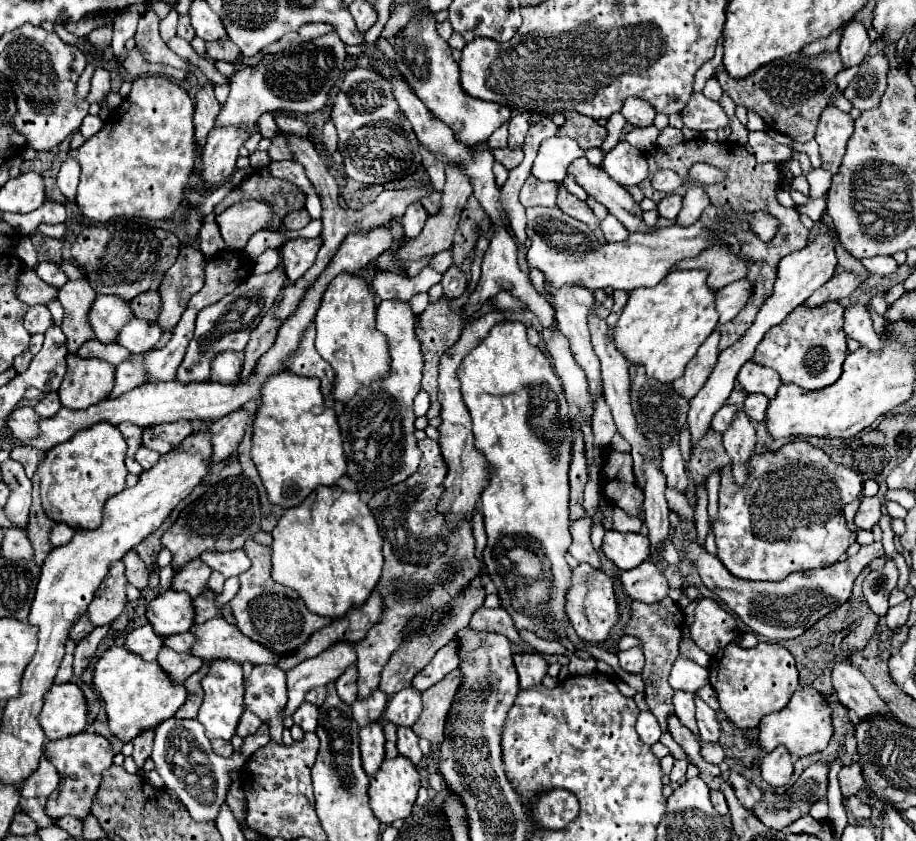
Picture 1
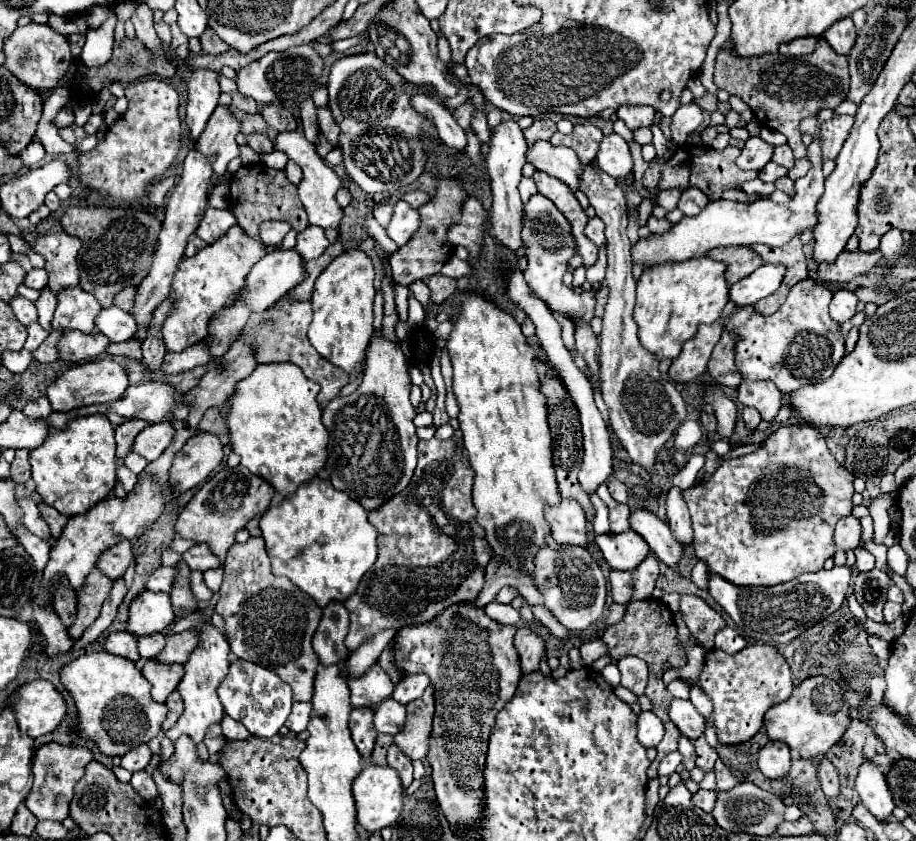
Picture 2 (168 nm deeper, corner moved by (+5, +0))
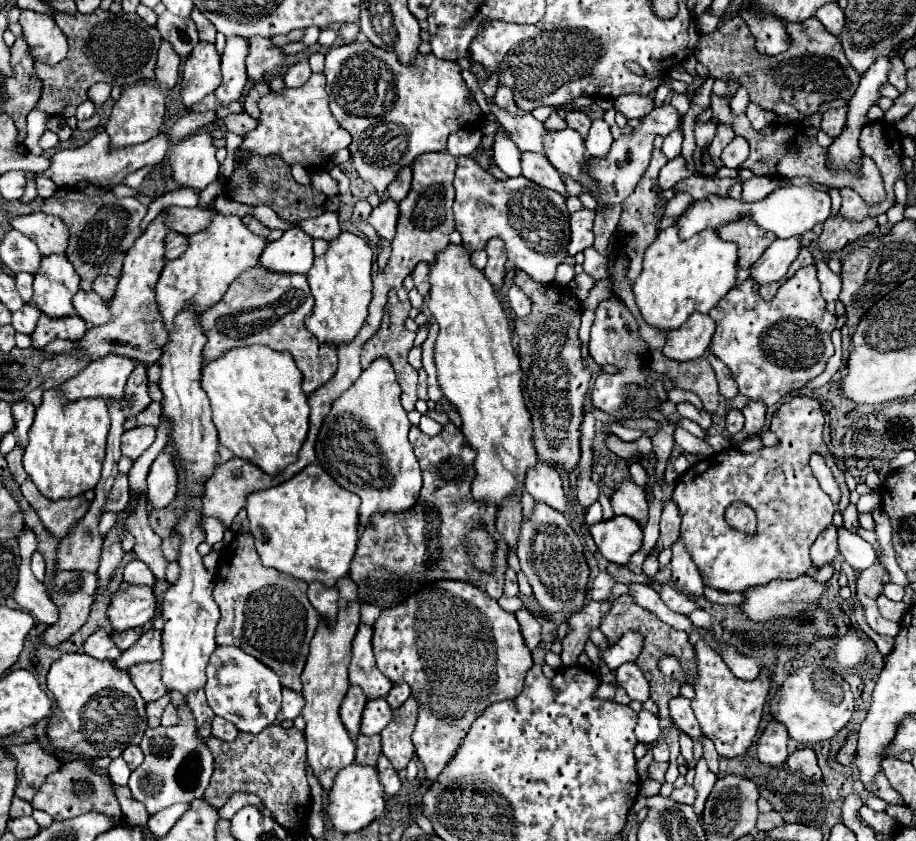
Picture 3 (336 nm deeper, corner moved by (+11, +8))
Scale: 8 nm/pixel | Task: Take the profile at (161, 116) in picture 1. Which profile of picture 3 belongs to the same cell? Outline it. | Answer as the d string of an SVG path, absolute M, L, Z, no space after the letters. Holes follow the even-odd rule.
M138 83L134 87L124 89L104 127L110 137L110 145L112 147L130 147L130 145L144 143L144 141L156 137L164 123L164 115L166 115L166 99L158 85Z

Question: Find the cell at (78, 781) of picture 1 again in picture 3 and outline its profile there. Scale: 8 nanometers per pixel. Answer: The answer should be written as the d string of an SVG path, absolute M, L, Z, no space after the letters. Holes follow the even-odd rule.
M38 741L8 747L8 753L12 753L18 759L16 797L24 801L32 801L40 785L44 785L46 777L62 767L62 761L52 751L42 749Z

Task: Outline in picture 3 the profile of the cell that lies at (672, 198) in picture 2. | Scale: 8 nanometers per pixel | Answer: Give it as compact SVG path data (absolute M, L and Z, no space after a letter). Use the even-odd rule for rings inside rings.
M680 155L680 157L674 157L674 159L670 159L670 161L662 167L660 177L658 177L658 187L660 187L662 191L664 191L664 189L672 189L678 181L682 181L682 179L686 179L686 177L690 177L690 175L692 175L692 171L688 169L684 157L682 157L682 155Z

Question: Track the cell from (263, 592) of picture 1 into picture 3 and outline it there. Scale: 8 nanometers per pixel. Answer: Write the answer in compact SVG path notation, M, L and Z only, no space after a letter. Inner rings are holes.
M238 533L220 553L214 601L222 613L216 627L218 645L236 645L278 673L282 685L300 691L300 673L308 657L308 643L320 623L318 611L306 597L306 583L260 563L250 533Z

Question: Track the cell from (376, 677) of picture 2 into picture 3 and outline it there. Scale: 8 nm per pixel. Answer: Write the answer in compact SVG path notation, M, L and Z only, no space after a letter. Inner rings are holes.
M360 625L358 633L352 641L352 661L348 667L350 685L358 685L366 697L386 697L392 681L384 677L374 663L374 651L372 651L372 629L368 625Z

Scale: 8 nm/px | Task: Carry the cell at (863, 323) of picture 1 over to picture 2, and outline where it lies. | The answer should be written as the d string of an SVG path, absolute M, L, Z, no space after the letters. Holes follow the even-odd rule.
M834 289L832 293L832 301L830 301L830 317L838 323L848 321L854 317L856 313L856 295L848 289Z

